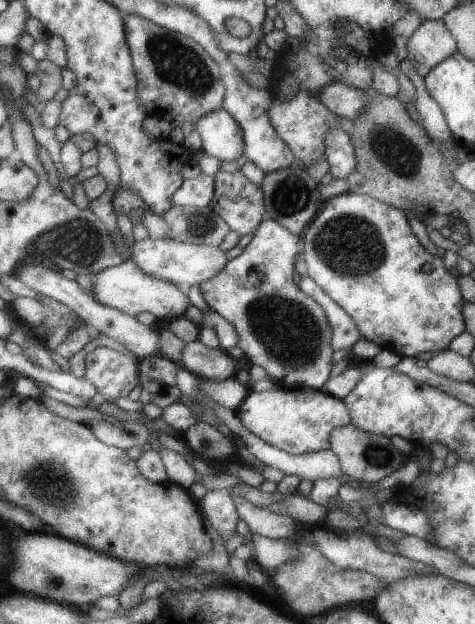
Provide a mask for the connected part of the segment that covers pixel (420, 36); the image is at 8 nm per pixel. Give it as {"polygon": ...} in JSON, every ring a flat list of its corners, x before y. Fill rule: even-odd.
{"polygon":[[441,18,423,20,407,38,407,56,421,77,445,58,456,52,456,41]]}

